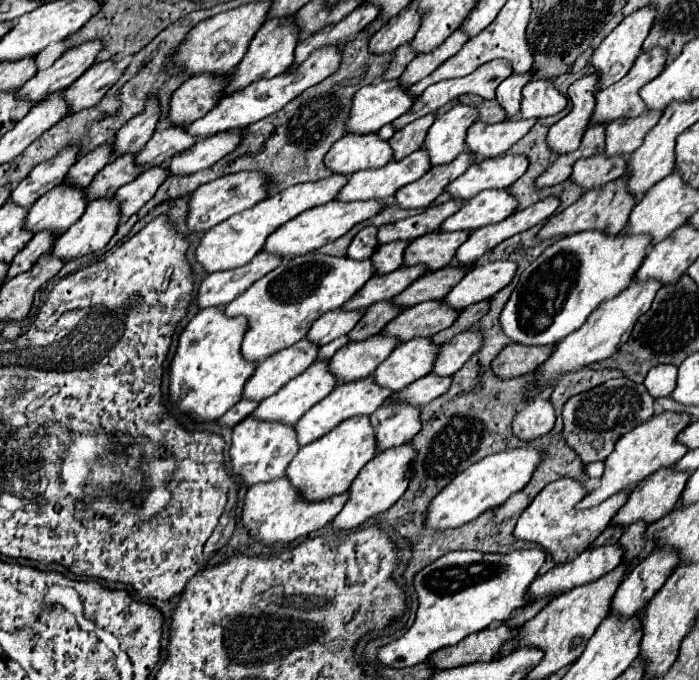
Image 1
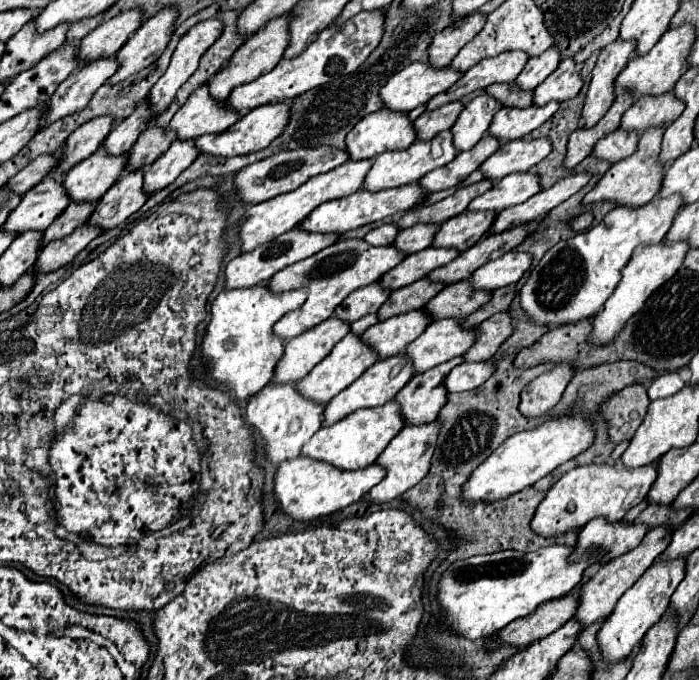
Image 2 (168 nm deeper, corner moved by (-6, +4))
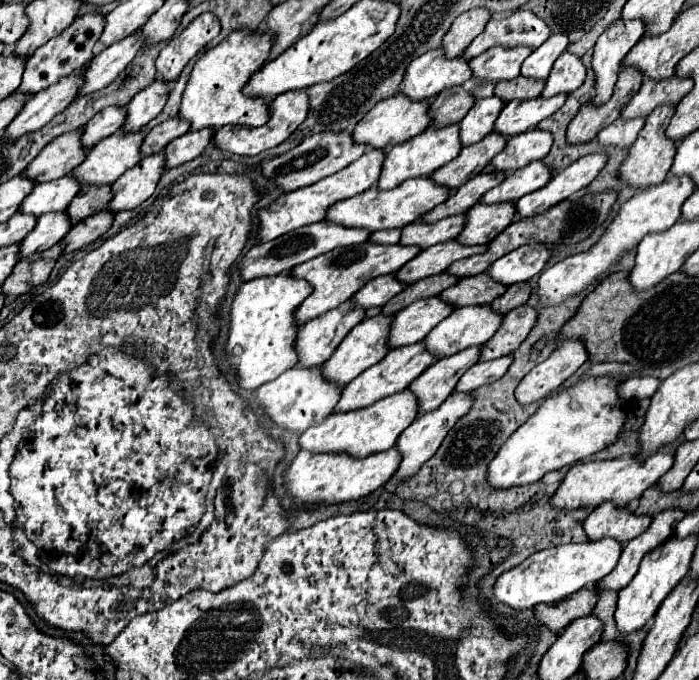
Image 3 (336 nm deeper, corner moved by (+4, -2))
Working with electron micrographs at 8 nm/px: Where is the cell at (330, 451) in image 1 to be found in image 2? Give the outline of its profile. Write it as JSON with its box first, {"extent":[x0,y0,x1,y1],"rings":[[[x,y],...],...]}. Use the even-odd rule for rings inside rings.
{"extent":[302,400,406,470],"rings":[[[396,400],[386,402],[384,406],[376,408],[362,408],[346,418],[338,420],[332,426],[322,426],[302,448],[302,454],[312,456],[316,460],[334,464],[336,468],[344,470],[358,470],[368,464],[374,464],[376,458],[384,452],[384,448],[390,444],[390,440],[406,426],[402,418],[402,410]]]}

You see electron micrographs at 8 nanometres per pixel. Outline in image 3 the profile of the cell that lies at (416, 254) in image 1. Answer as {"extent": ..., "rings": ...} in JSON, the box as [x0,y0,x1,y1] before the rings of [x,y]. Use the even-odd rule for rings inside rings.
{"extent":[456,204,514,246],"rings":[[[474,204],[464,216],[468,216],[468,224],[464,224],[464,232],[456,236],[456,242],[468,246],[488,244],[512,222],[514,204]]]}

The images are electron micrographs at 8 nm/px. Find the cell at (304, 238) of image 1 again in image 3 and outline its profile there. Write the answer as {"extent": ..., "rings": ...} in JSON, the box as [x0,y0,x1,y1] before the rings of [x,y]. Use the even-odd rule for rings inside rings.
{"extent":[326,178,450,230],"rings":[[[416,178],[402,182],[400,186],[392,190],[378,190],[370,188],[354,198],[346,198],[342,202],[336,202],[326,210],[326,220],[336,222],[346,228],[364,228],[364,230],[382,230],[382,228],[402,228],[414,220],[418,220],[422,214],[430,212],[434,206],[442,204],[450,196],[450,190],[444,186],[434,184],[430,178]]]}

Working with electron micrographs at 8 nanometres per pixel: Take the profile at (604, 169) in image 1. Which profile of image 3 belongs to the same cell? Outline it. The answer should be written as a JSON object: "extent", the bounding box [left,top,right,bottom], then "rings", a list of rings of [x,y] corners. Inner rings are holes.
{"extent":[598,118,644,148],"rings":[[[638,118],[638,120],[616,120],[612,122],[608,128],[604,128],[600,134],[598,134],[598,142],[600,146],[618,146],[618,148],[630,148],[634,144],[634,140],[638,138],[638,132],[642,130],[644,126],[644,118]]]}

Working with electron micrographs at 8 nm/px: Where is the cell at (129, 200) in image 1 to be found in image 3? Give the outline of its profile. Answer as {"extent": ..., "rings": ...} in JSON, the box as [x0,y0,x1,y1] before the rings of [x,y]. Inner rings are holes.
{"extent":[164,128,214,170],"rings":[[[204,128],[200,132],[186,132],[184,136],[172,140],[164,148],[164,154],[166,154],[164,170],[176,168],[176,166],[180,166],[184,162],[190,162],[196,156],[200,156],[200,152],[208,146],[208,142],[212,138],[212,132],[214,132],[212,128]]]}

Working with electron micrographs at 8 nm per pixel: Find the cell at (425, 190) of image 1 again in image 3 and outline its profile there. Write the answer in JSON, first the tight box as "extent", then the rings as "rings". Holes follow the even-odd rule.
{"extent":[430,132,506,190],"rings":[[[490,132],[484,140],[472,146],[464,146],[462,152],[452,162],[438,168],[430,178],[440,186],[456,190],[462,184],[466,184],[470,178],[480,174],[482,168],[504,148],[504,144],[506,144],[504,136]]]}

